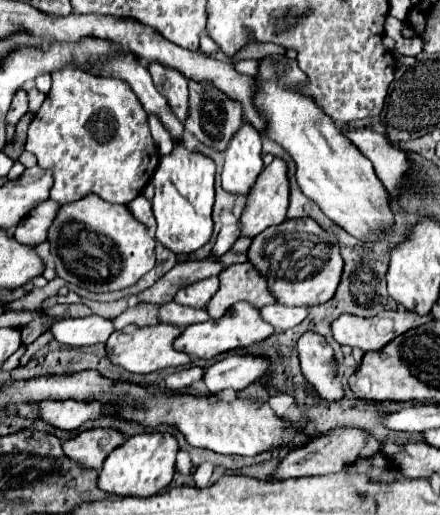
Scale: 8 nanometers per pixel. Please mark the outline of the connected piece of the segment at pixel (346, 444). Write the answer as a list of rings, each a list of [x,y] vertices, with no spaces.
[[[338,428],[338,430],[326,432],[326,438],[322,438],[322,442],[310,442],[310,446],[304,446],[302,450],[292,450],[286,456],[282,456],[278,468],[274,472],[270,472],[270,478],[286,480],[286,478],[302,478],[302,476],[340,472],[358,460],[360,450],[366,446],[366,438],[368,438],[368,434],[358,428]]]

